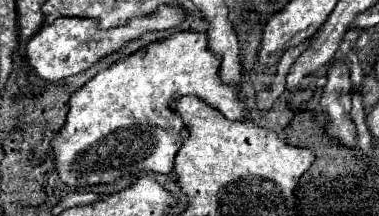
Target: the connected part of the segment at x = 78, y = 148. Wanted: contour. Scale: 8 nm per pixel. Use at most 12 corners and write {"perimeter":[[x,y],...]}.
{"perimeter":[[174,33],[72,93],[52,141],[70,187],[170,173],[172,103],[250,119],[206,33]]}

